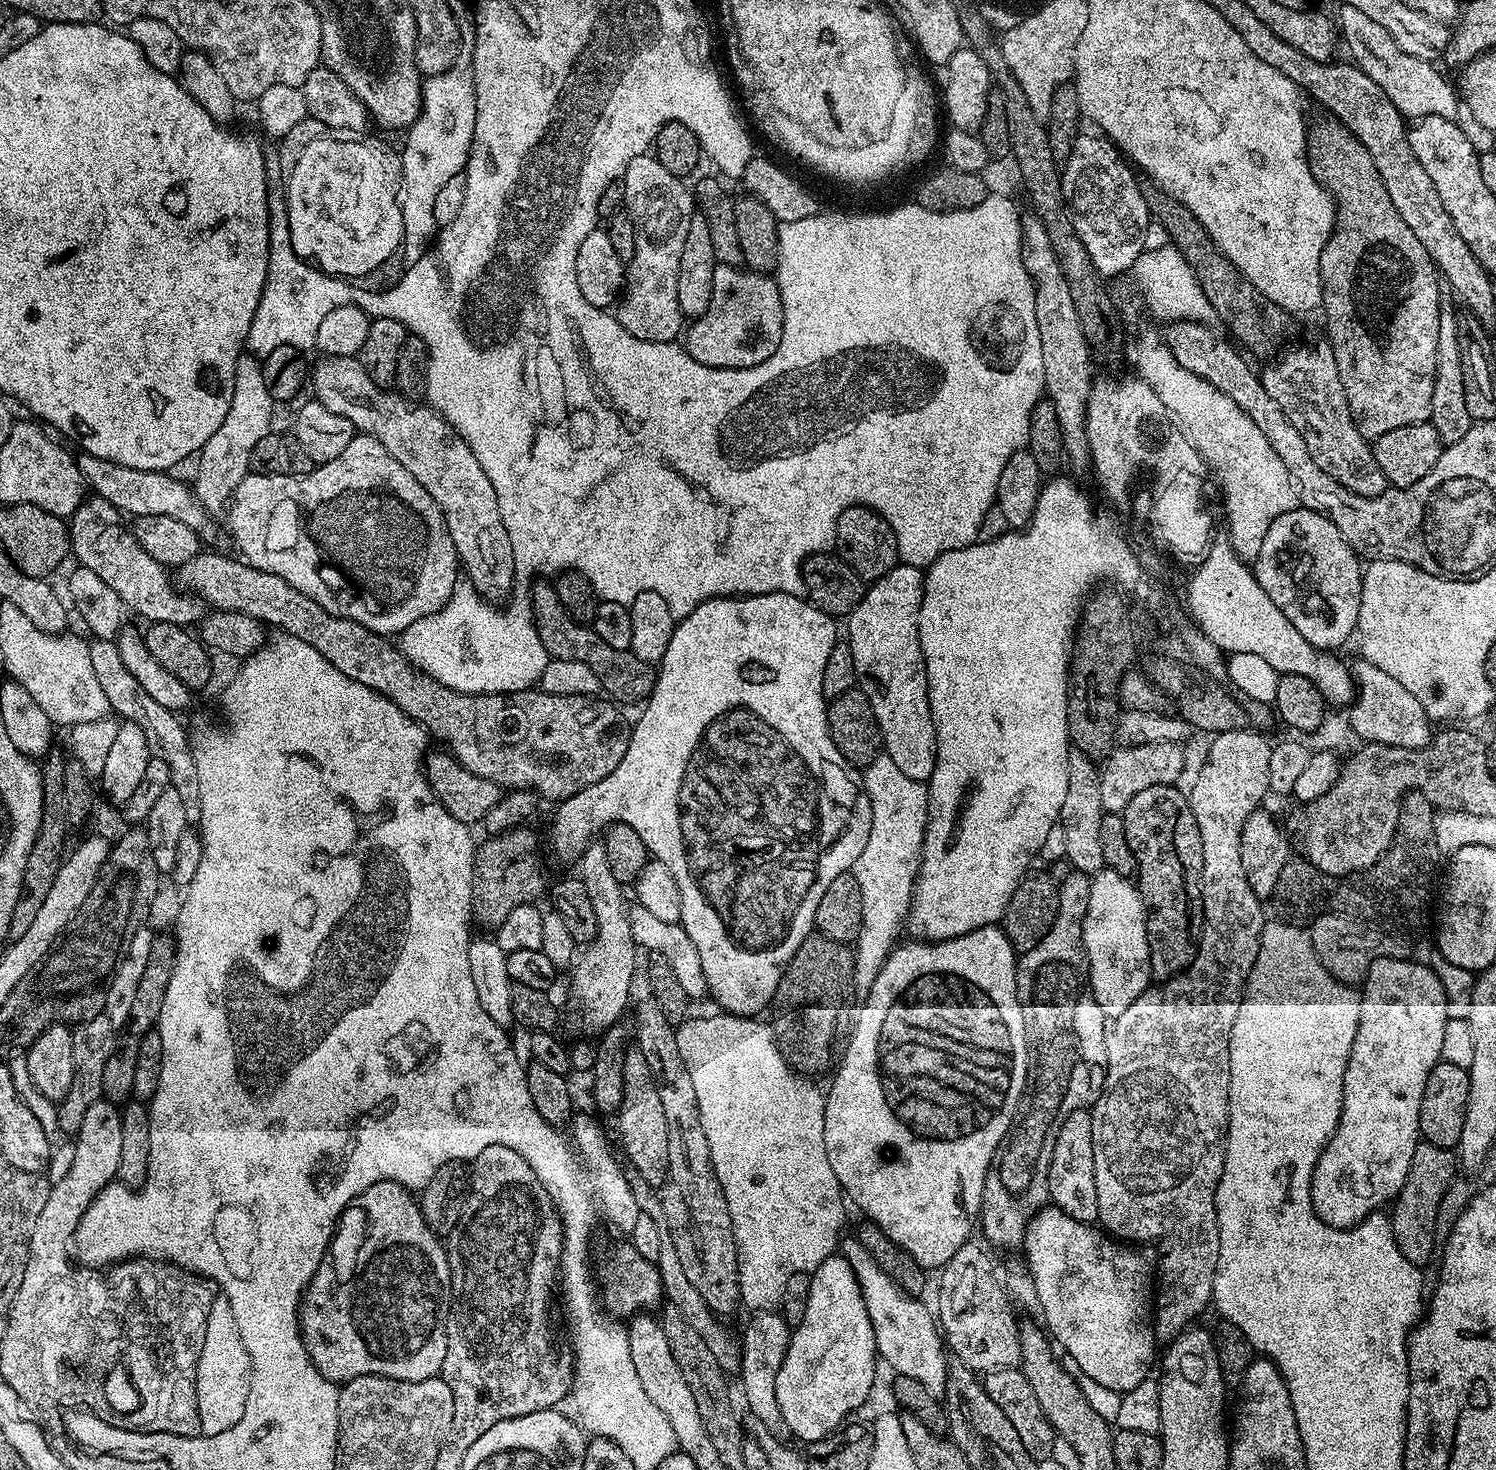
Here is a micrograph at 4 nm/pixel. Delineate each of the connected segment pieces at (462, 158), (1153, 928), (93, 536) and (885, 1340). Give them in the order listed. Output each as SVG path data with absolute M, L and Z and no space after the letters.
M457 59L447 72L429 76L423 81L420 116L406 129L405 136L408 137L400 152L400 209L405 265L418 262L418 258L422 258L437 239L438 217L434 210L434 198L438 198L438 190L442 190L450 178L461 175L467 169L475 117L476 91L471 59Z
M1176 784L1150 786L1150 790L1140 791L1122 813L1126 826L1126 842L1130 842L1130 850L1134 850L1136 859L1136 876L1148 931L1151 979L1156 982L1171 980L1173 976L1189 968L1196 957L1196 946L1204 929L1204 903L1200 893L1202 838L1198 822L1194 822L1192 804L1187 795L1183 791L1180 793L1178 789Z
M95 494L89 495L67 521L68 537L71 539L70 552L73 559L76 558L76 562L81 567L93 570L94 574L97 574L98 578L110 587L110 590L118 594L118 598L131 613L136 612L146 618L145 621L149 623L170 622L171 625L187 628L199 623L206 614L204 601L189 592L180 591L180 593L174 590L170 582L169 571L142 549L133 529L129 525L127 528L124 520L125 517L110 502L106 502L106 498Z
M855 1238L845 1239L842 1255L850 1262L866 1302L866 1314L870 1314L870 1326L874 1326L874 1342L879 1359L893 1368L896 1376L918 1378L930 1394L943 1397L948 1381L948 1361L946 1345L938 1327L937 1317L923 1303L923 1299L907 1296L898 1285L870 1258L870 1254Z

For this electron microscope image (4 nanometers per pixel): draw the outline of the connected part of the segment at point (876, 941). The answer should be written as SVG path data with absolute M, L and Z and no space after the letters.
M887 754L875 756L868 764L863 765L862 775L864 789L870 798L872 811L872 829L870 838L866 838L866 847L854 862L851 874L858 882L858 890L862 894L862 922L863 928L854 941L854 982L857 993L866 994L874 986L874 978L882 970L889 952L897 943L896 931L901 931L907 921L908 911L912 905L912 893L916 890L916 875L920 869L920 859L924 856L924 831L928 825L928 786L923 780L909 778L902 774Z

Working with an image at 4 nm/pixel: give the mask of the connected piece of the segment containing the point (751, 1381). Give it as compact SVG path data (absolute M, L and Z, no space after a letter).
M760 1310L748 1320L742 1336L742 1361L738 1369L740 1384L744 1387L744 1400L748 1403L751 1415L773 1430L781 1427L778 1398L776 1397L776 1379L778 1370L786 1358L788 1344L792 1340L792 1328L784 1321L781 1313L776 1310Z

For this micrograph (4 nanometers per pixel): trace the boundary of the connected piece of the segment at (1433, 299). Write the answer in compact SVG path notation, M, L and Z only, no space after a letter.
M1335 118L1323 119L1308 128L1308 165L1314 178L1330 193L1333 202L1336 203L1336 221L1320 259L1320 281L1324 295L1322 313L1324 312L1324 320L1328 323L1326 339L1332 345L1334 362L1338 366L1338 374L1342 378L1342 390L1346 394L1346 402L1350 406L1354 426L1358 430L1358 434L1362 434L1364 440L1371 442L1377 440L1382 434L1387 434L1390 430L1398 430L1402 426L1426 424L1432 419L1430 398L1434 398L1434 378L1438 362L1438 318L1440 317L1442 299L1442 293L1440 293L1442 280L1438 275L1436 263L1432 261L1426 246L1422 246L1422 242L1418 242L1414 230L1410 230L1410 226L1406 226L1406 221L1399 216L1386 186L1382 186L1382 174L1378 174L1378 166L1374 166L1374 158L1370 158L1366 146L1362 146L1362 142L1358 142L1355 134L1339 120Z

